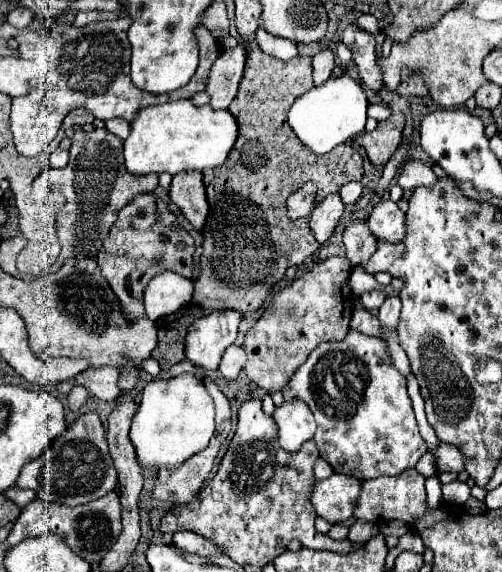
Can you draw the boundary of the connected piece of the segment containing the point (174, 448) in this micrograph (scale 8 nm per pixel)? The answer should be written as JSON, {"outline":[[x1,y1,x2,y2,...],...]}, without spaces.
{"outline":[[179,374,169,380,153,380,143,388,141,404,133,416,131,442,141,468,155,472,171,470,183,464,189,456,207,448,215,422,213,400,203,384,191,374]]}

